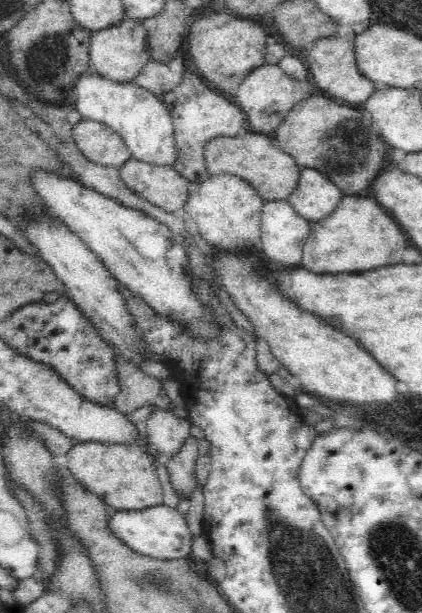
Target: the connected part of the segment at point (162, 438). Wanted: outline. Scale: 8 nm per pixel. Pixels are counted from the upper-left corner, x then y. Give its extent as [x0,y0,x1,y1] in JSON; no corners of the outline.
[146,408,191,457]

